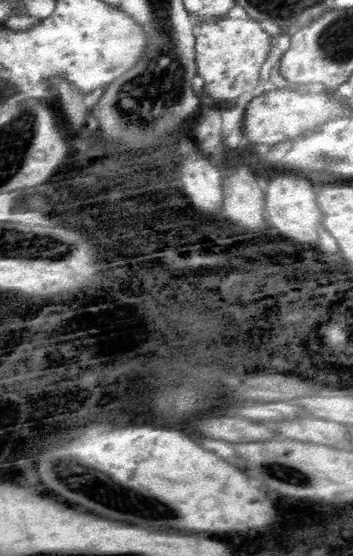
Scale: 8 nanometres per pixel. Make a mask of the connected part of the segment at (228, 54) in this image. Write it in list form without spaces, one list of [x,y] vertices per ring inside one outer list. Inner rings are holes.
[[[209,18],[195,27],[195,63],[197,74],[204,80],[207,101],[233,101],[250,92],[259,83],[259,72],[270,52],[271,36],[252,18]]]

